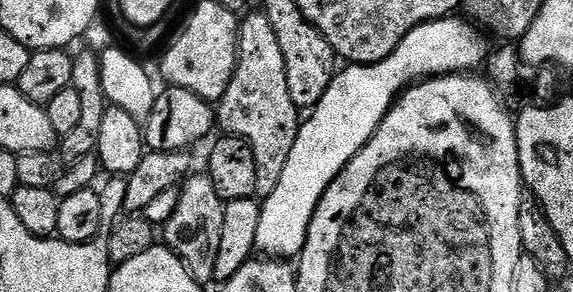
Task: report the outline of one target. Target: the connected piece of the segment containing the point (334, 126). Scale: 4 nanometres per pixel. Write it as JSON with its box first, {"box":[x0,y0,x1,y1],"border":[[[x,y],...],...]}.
{"box":[255,18,491,261],"border":[[[457,18],[433,19],[429,23],[419,25],[411,29],[411,33],[407,33],[407,37],[399,41],[393,54],[383,61],[364,65],[345,65],[334,74],[327,93],[323,93],[323,101],[319,101],[319,105],[308,112],[309,120],[306,123],[304,120],[298,126],[295,149],[291,149],[291,157],[287,157],[287,169],[283,169],[283,177],[279,177],[279,185],[275,185],[275,193],[271,193],[271,197],[267,197],[261,203],[259,233],[255,237],[255,245],[262,256],[278,261],[293,261],[300,256],[307,241],[311,217],[323,193],[335,181],[335,177],[339,177],[342,169],[363,150],[367,141],[371,141],[383,117],[387,117],[387,113],[402,91],[415,83],[438,75],[476,72],[478,70],[476,67],[481,67],[486,62],[491,52],[491,45],[488,43],[490,40],[483,34],[482,28],[464,18],[461,18],[462,20]]]}

